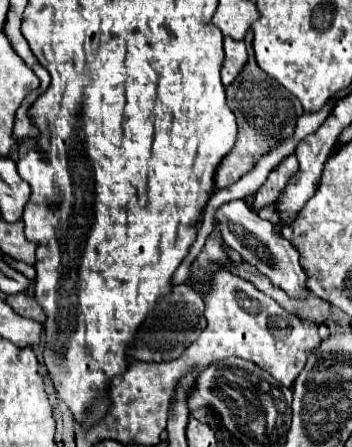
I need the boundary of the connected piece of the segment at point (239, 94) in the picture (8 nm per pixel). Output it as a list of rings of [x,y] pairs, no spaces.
[[[251,31],[245,37],[245,43],[249,47],[249,61],[243,67],[243,71],[237,75],[237,79],[227,87],[227,105],[237,117],[237,143],[231,149],[231,153],[221,161],[219,171],[215,175],[215,185],[219,189],[225,189],[239,181],[245,173],[253,171],[253,167],[259,163],[261,157],[265,157],[271,149],[281,145],[285,139],[293,137],[297,119],[303,115],[303,107],[295,95],[291,95],[285,87],[281,87],[275,79],[265,75],[259,65],[255,63],[253,51],[251,51]]]

